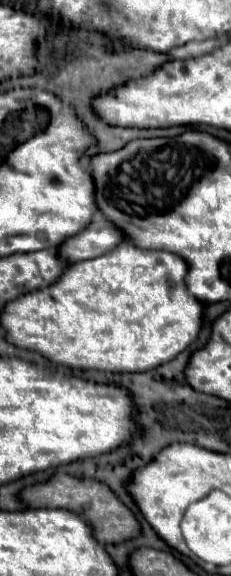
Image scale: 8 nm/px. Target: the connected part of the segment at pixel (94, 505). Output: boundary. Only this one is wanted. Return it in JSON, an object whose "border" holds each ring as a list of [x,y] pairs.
{"border":[[[54,474],[44,484],[24,488],[20,492],[20,498],[32,508],[66,508],[66,510],[78,512],[84,520],[88,520],[94,526],[96,538],[104,544],[126,542],[140,536],[142,532],[134,512],[126,508],[126,504],[106,484],[96,484],[96,480],[80,480],[70,474]]]}

